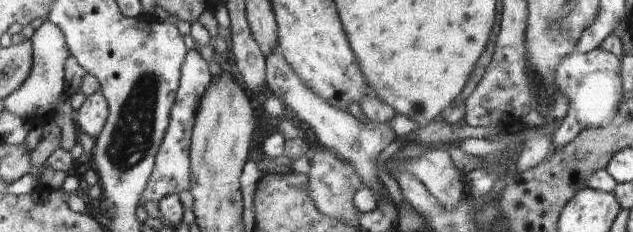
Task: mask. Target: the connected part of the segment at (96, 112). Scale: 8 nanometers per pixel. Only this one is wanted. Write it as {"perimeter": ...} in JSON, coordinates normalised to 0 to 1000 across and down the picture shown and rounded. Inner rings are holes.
{"perimeter":[[[158,384],[139,414],[131,457],[120,483],[123,556],[156,599],[174,513],[174,440]]]}

